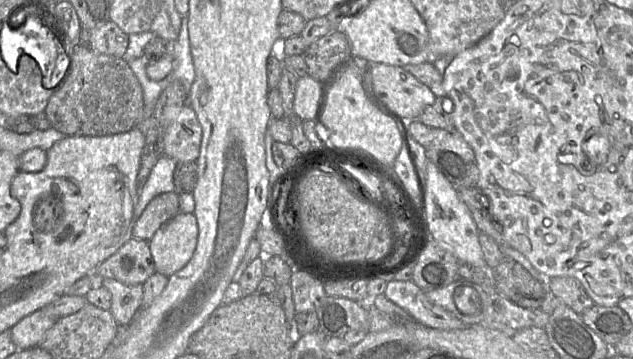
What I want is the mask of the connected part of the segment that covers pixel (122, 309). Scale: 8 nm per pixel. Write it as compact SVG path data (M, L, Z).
M104 278L105 287L112 296L111 313L120 328L126 327L143 307L143 285L127 285L115 279Z

